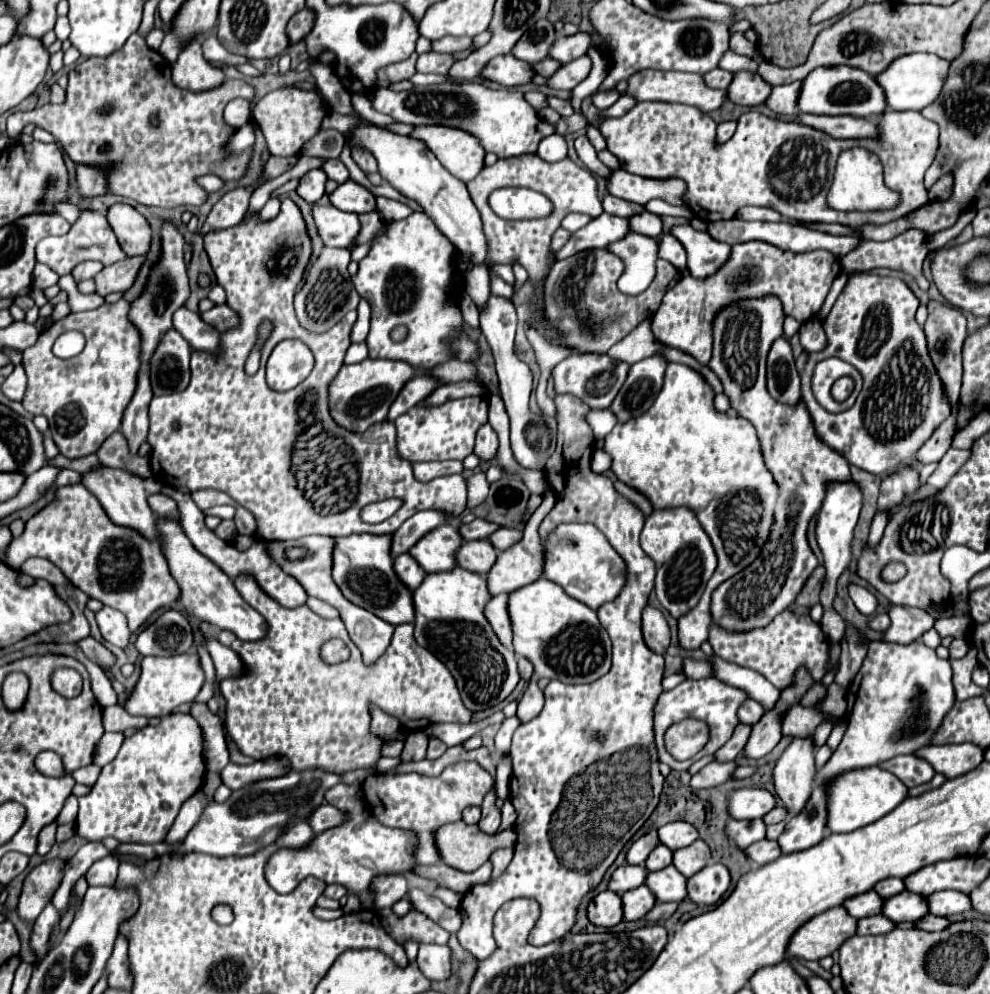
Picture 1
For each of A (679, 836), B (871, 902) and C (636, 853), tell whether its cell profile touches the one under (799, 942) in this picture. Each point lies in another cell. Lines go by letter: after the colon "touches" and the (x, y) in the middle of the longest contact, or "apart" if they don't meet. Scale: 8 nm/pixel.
A: apart
B: touches (848, 913)
C: apart

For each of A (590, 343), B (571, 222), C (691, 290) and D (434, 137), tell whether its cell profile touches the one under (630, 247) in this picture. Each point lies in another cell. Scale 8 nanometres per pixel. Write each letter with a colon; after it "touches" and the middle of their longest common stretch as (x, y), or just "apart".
A: touches (647, 286)
B: apart
C: apart
D: apart

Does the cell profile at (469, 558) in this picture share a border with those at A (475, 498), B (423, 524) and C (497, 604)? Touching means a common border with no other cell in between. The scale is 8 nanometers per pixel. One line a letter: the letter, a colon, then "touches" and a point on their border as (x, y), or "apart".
A: apart
B: apart
C: apart

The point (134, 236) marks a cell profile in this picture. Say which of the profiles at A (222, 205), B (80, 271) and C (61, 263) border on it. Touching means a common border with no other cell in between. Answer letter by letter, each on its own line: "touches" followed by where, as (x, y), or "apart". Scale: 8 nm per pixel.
A: apart
B: apart
C: touches (116, 237)

